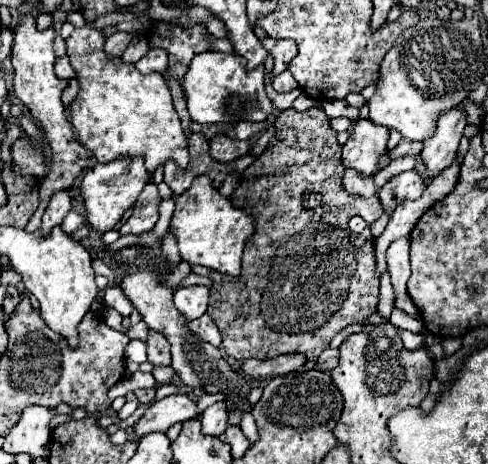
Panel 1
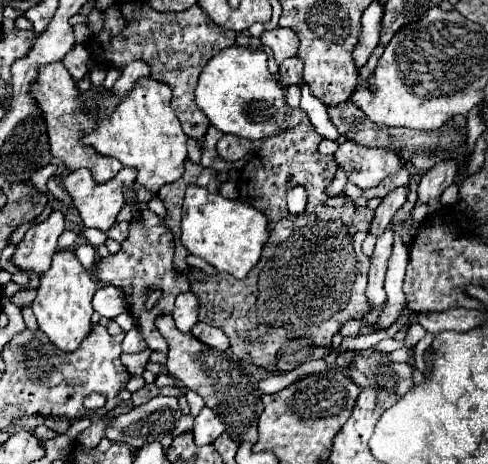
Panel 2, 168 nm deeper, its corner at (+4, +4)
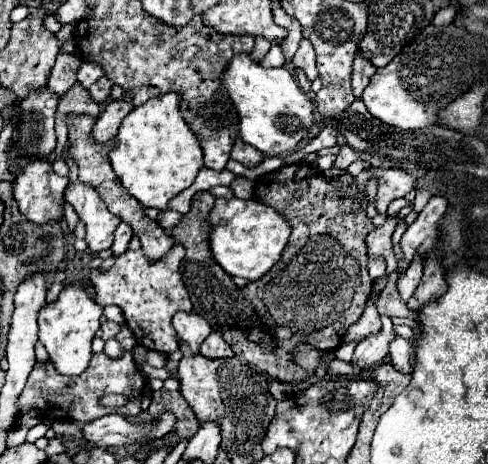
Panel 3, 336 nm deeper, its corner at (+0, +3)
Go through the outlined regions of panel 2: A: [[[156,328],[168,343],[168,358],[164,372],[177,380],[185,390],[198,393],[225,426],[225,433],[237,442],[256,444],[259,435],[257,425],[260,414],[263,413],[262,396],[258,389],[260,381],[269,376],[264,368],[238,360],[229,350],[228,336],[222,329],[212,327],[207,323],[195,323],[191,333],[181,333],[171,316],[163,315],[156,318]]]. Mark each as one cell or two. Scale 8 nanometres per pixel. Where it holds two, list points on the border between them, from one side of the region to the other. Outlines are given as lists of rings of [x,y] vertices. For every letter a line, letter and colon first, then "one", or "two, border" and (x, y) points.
A: two, border (190, 334), (211, 348), (228, 350)

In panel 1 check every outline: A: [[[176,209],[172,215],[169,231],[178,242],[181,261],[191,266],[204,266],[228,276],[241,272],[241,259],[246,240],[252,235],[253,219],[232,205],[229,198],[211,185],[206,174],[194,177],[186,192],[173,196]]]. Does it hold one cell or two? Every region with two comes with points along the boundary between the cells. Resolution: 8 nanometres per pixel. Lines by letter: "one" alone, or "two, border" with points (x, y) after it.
A: one

